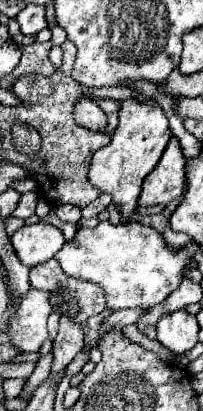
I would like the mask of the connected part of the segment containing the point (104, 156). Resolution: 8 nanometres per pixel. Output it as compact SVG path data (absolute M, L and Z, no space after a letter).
M130 98L120 104L122 104L122 108L120 108L118 128L114 130L110 144L100 148L94 154L92 166L88 170L88 180L102 194L110 194L112 202L120 210L122 222L130 222L138 208L142 182L148 176L148 172L158 164L172 132L168 128L168 118L164 116L162 108L154 100L140 104L134 98Z

